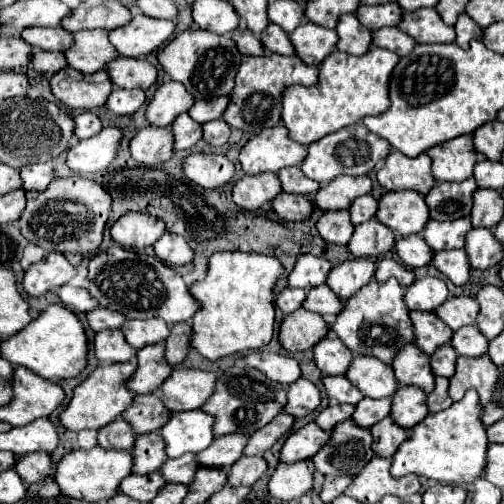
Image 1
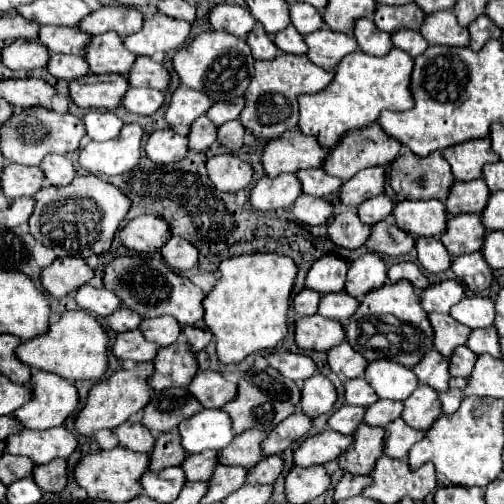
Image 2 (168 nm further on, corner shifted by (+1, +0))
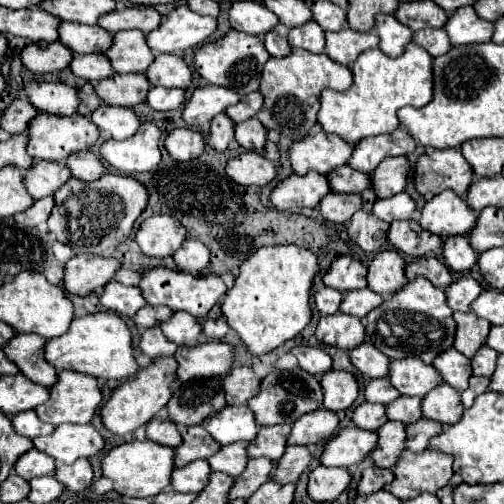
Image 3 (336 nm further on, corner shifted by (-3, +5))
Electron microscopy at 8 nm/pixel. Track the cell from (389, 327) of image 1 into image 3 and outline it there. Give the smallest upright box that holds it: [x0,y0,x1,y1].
[366,278,456,364]

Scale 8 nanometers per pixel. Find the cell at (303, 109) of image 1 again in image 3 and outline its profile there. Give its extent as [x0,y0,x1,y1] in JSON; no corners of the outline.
[318,44,432,146]

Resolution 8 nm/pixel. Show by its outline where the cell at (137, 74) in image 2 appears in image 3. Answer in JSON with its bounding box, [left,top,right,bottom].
[144,54,192,88]

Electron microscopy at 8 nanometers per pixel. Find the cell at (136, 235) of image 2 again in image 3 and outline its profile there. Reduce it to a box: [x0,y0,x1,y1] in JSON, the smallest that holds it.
[134,216,186,258]

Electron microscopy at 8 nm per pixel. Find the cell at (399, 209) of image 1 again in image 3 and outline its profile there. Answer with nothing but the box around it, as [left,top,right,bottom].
[418,190,476,236]

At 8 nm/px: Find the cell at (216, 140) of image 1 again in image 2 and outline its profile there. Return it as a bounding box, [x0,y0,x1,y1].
[218,121,246,153]

